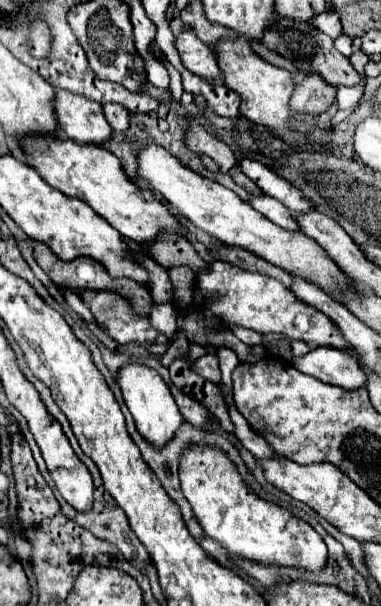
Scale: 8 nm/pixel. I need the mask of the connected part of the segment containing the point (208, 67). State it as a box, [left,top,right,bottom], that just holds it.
[175,30,221,82]

